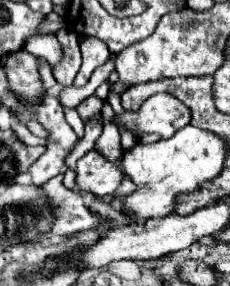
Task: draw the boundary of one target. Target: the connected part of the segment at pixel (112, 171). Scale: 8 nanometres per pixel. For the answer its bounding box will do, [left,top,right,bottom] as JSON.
[76,153,120,199]

